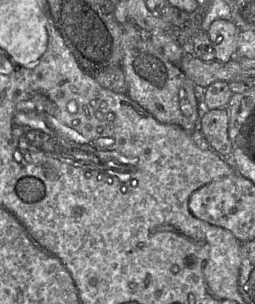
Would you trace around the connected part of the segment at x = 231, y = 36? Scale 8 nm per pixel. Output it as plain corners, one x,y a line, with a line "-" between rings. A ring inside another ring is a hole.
216,19
211,23
207,33
215,52
215,60
228,62
235,57
239,31
230,19

